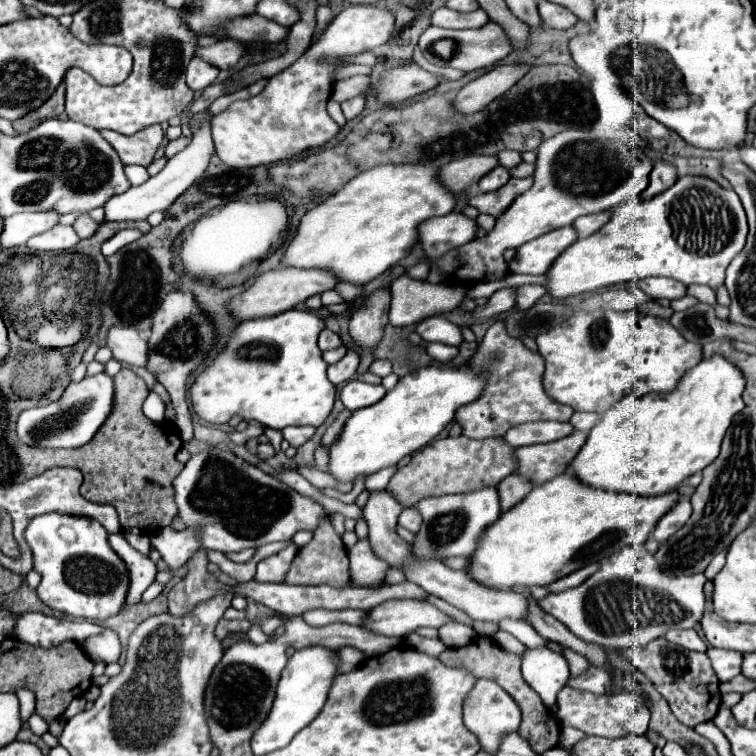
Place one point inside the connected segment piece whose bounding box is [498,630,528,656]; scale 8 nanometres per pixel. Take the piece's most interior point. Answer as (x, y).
(507, 641)

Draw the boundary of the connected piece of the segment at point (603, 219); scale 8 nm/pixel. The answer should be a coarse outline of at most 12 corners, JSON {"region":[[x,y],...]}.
{"region":[[612,210],[580,216],[572,226],[578,238],[598,232],[612,216]]}

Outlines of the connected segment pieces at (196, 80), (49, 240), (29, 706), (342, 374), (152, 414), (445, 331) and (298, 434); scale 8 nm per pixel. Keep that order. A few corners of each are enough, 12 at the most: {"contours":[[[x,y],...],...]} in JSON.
{"contours":[[[200,56],[186,68],[186,82],[194,92],[204,90],[220,70]],[[72,226],[30,238],[30,252],[64,252],[80,238]],[[17,690],[21,720],[25,723],[35,711],[35,695]],[[350,348],[340,362],[328,366],[332,384],[348,382],[358,370],[358,352]],[[156,392],[144,402],[144,414],[152,422],[164,420],[164,402]],[[432,316],[416,326],[426,342],[460,346],[460,326]],[[288,426],[282,430],[290,446],[298,448],[312,438],[312,426]]]}

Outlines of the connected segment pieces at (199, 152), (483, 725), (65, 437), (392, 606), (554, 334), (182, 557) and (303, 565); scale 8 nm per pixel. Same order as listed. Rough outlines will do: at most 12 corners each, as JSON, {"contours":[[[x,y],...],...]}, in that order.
{"contours":[[[210,122],[148,182],[112,196],[104,220],[164,212],[208,168]],[[476,680],[464,726],[496,754],[500,734],[518,730],[520,708],[496,682]],[[112,378],[72,382],[24,410],[18,438],[42,448],[92,440],[112,408]],[[388,600],[362,628],[402,638],[452,618],[426,600]],[[576,310],[536,336],[546,394],[604,414],[702,360],[670,320]],[[162,528],[152,536],[168,570],[176,572],[200,548],[194,528]],[[326,518],[284,584],[348,588],[350,560]]]}

